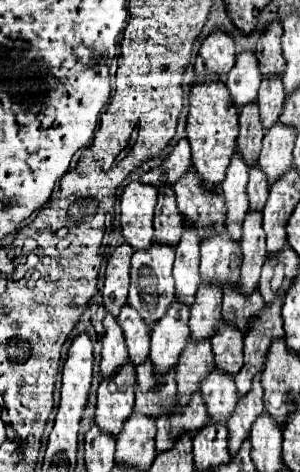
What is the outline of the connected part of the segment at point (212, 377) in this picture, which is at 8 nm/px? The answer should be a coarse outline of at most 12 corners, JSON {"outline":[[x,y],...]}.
{"outline":[[212,369],[200,389],[210,421],[226,425],[234,379]]}

